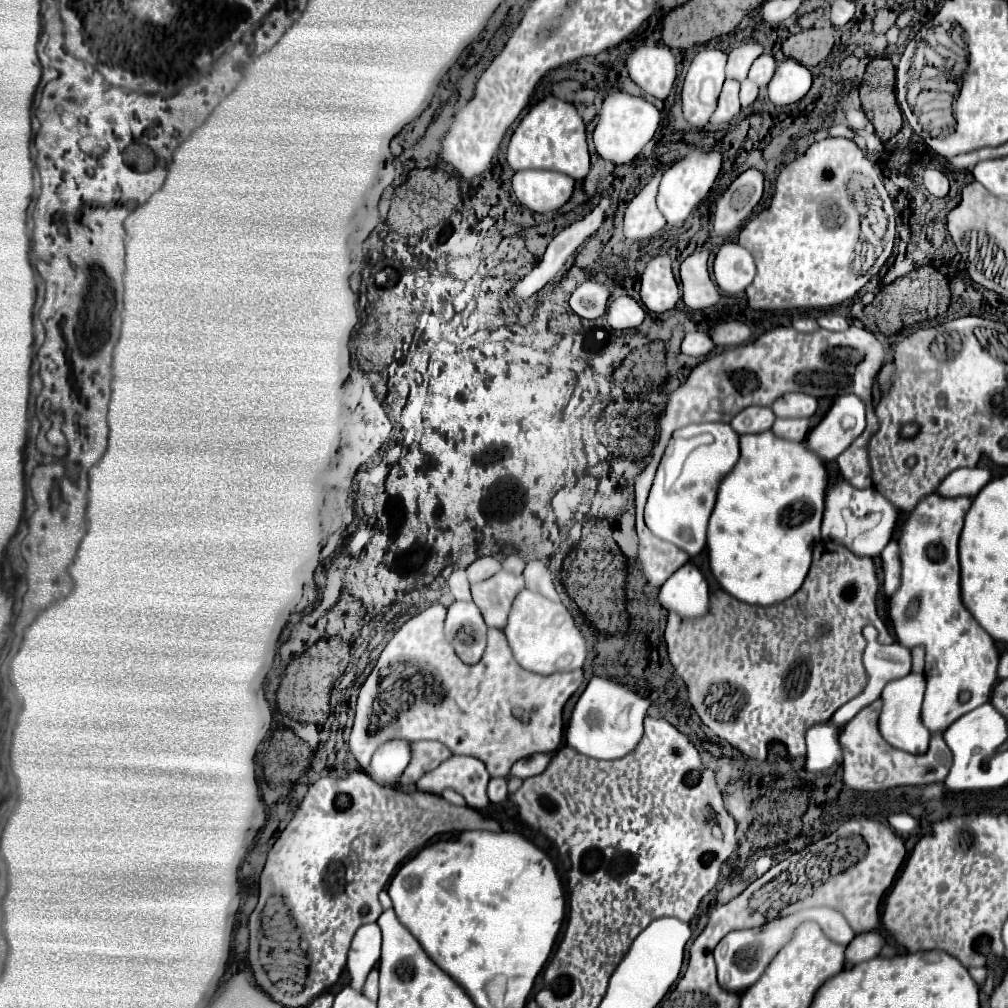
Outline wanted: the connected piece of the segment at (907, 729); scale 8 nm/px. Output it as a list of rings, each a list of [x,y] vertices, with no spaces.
[[[910,673],[906,677],[890,681],[882,691],[882,713],[878,719],[878,729],[882,737],[896,749],[902,749],[912,755],[924,755],[930,745],[930,731],[924,727],[920,719],[920,707],[922,707],[922,695],[924,695],[924,675],[922,673]]]

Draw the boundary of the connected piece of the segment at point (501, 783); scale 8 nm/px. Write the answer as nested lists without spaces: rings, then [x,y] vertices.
[[[490,779],[488,781],[488,799],[492,804],[500,804],[506,801],[506,781],[504,779]]]

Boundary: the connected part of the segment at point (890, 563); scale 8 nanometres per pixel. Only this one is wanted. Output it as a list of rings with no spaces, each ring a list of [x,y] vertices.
[[[890,541],[886,545],[886,549],[882,551],[882,567],[884,567],[884,599],[892,599],[892,595],[896,593],[898,589],[898,581],[900,581],[900,569],[902,569],[902,563],[900,563],[900,553],[898,551],[898,543],[896,541]]]

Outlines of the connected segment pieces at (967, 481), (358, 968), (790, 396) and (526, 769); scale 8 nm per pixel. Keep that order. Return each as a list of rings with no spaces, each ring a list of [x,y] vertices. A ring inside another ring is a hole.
[[[982,467],[974,469],[956,469],[952,471],[936,489],[934,493],[944,499],[954,497],[976,497],[978,491],[992,479],[992,473]]]
[[[366,923],[362,925],[354,939],[348,953],[348,973],[350,973],[350,987],[358,993],[364,989],[366,975],[380,959],[380,945],[382,945],[382,933],[378,923]]]
[[[786,393],[772,403],[776,417],[812,417],[816,407],[816,397],[806,393]]]
[[[554,753],[532,755],[532,757],[528,757],[528,759],[520,759],[520,761],[514,765],[514,771],[512,771],[512,773],[514,773],[516,777],[522,777],[522,779],[540,775],[540,773],[548,767],[548,763],[550,763],[552,757],[554,757]]]

